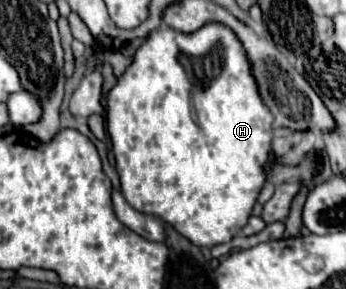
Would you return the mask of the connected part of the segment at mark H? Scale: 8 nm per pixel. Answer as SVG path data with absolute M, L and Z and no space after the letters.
M205 23L201 29L197 29L193 33L179 33L179 31L173 31L171 27L161 25L159 29L155 29L147 35L145 43L135 51L131 65L117 79L115 87L107 93L105 123L107 123L107 133L111 137L111 143L113 143L115 169L119 173L123 197L127 199L127 203L133 209L137 209L139 213L145 213L145 215L159 217L161 221L175 227L183 237L187 237L197 247L213 247L213 245L231 241L247 225L251 209L253 209L253 205L259 197L259 191L267 179L265 167L269 163L271 143L275 137L273 119L275 119L273 113L269 111L269 107L261 99L259 85L257 85L255 75L253 75L253 65L247 57L247 51L231 27L227 27L223 23Z

